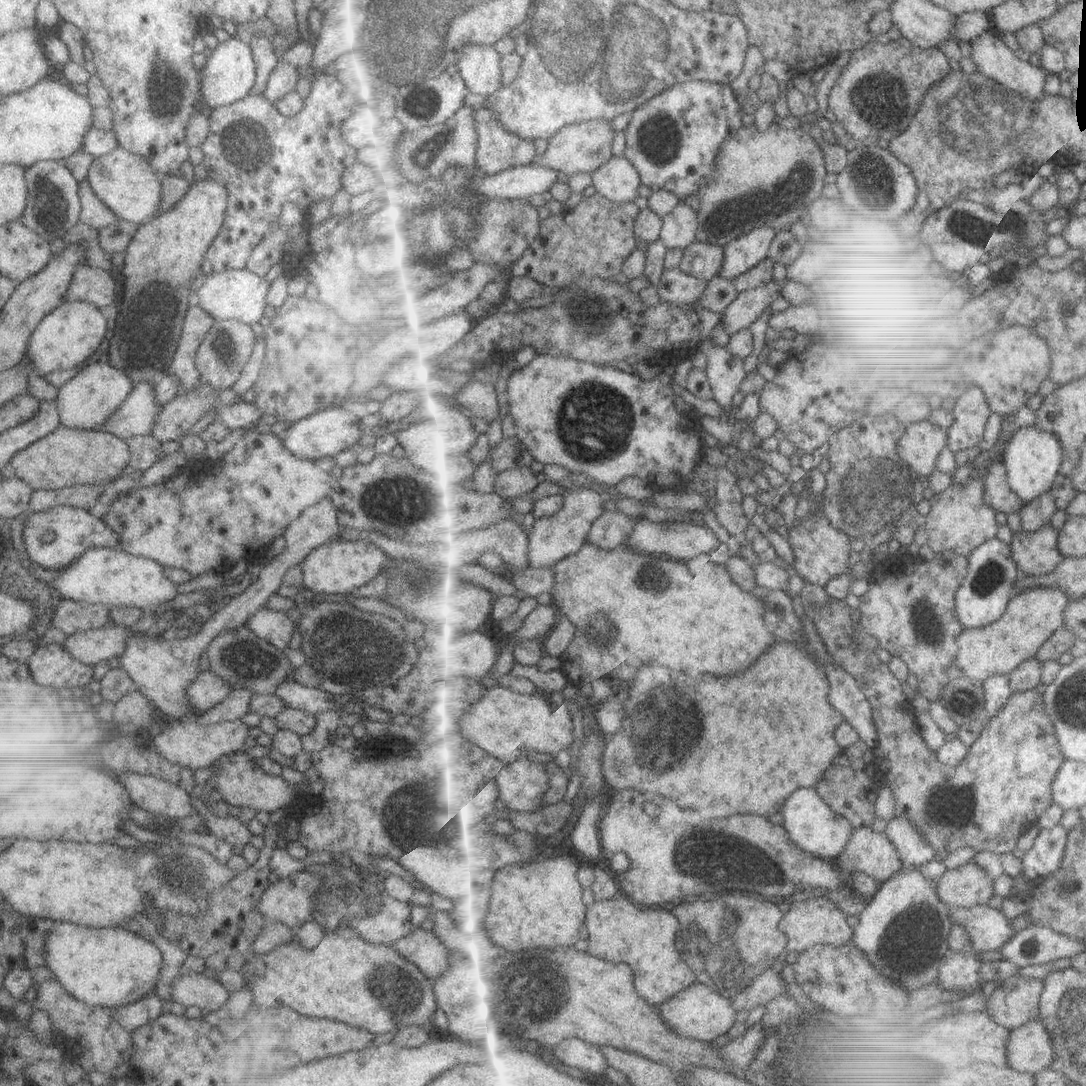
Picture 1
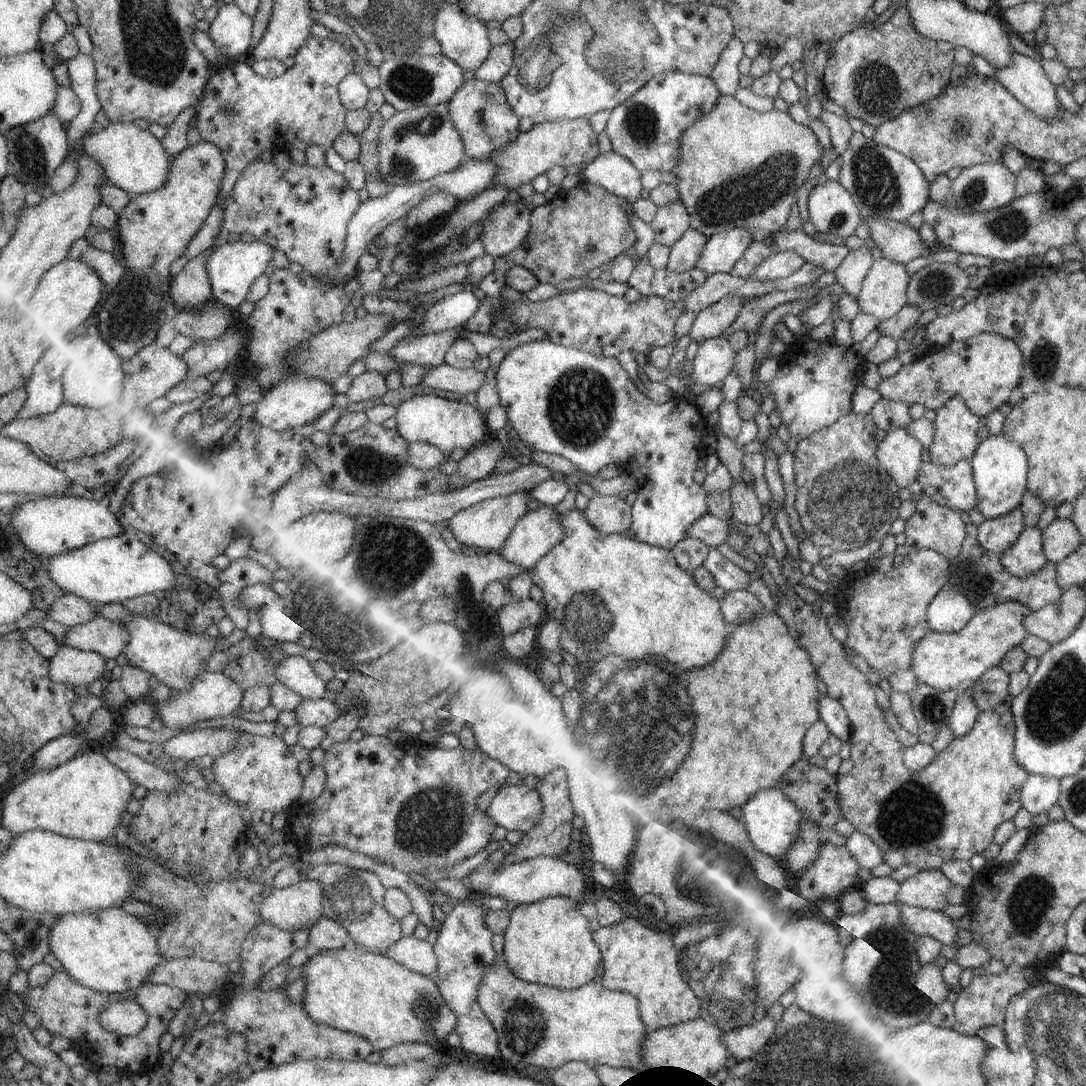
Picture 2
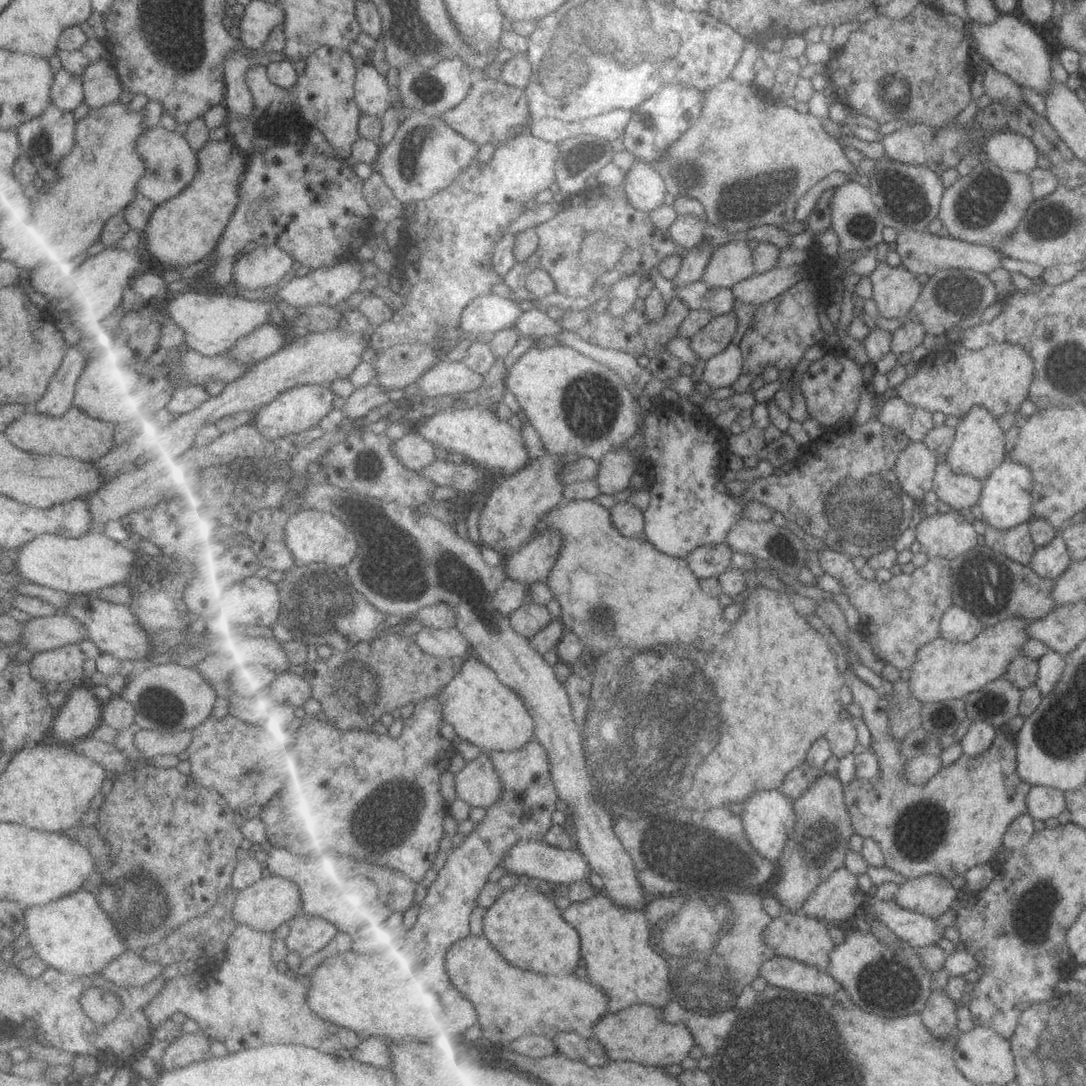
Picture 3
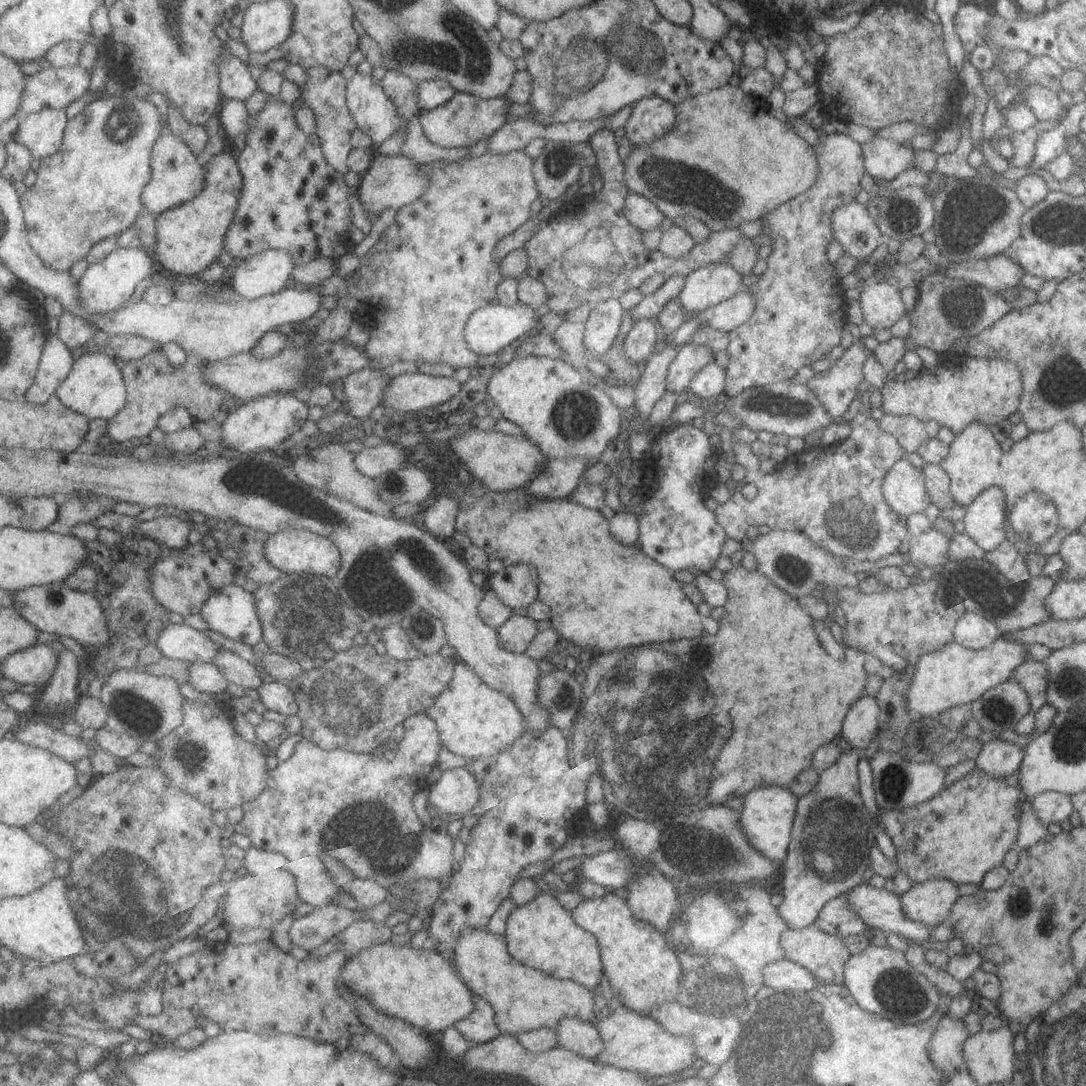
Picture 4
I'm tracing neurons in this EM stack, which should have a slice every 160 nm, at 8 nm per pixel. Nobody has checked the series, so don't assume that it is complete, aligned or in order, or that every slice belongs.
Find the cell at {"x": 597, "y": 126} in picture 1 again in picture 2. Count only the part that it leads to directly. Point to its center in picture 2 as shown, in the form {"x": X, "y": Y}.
{"x": 559, "y": 142}

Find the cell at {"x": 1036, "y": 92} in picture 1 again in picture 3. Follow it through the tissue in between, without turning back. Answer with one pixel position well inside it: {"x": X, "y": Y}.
{"x": 1069, "y": 117}

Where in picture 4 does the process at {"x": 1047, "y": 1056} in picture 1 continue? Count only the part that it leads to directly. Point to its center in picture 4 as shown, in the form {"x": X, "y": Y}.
{"x": 990, "y": 1055}

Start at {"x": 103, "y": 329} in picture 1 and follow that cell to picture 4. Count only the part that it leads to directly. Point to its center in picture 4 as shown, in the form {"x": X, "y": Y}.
{"x": 105, "y": 286}

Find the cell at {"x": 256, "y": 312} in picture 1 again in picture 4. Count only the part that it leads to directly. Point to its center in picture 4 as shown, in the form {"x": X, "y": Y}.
{"x": 268, "y": 272}

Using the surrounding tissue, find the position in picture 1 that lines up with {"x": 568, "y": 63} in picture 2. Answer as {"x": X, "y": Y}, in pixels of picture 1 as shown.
{"x": 578, "y": 74}

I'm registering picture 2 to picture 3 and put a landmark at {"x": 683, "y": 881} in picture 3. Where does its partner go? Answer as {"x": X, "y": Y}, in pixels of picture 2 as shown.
{"x": 707, "y": 899}

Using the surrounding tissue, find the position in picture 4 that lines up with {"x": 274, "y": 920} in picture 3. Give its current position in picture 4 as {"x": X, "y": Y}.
{"x": 283, "y": 908}

